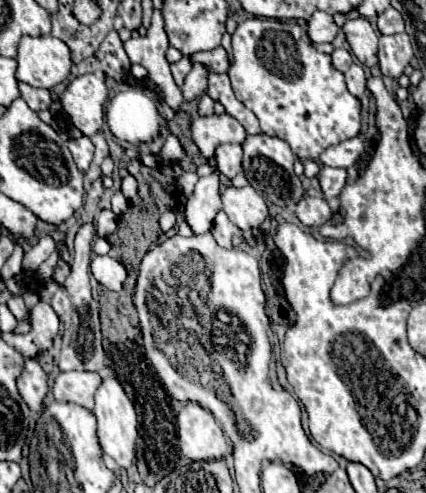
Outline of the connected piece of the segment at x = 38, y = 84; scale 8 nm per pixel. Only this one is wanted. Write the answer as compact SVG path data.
M23 36L17 56L17 80L35 88L53 88L71 76L71 50L53 36Z

